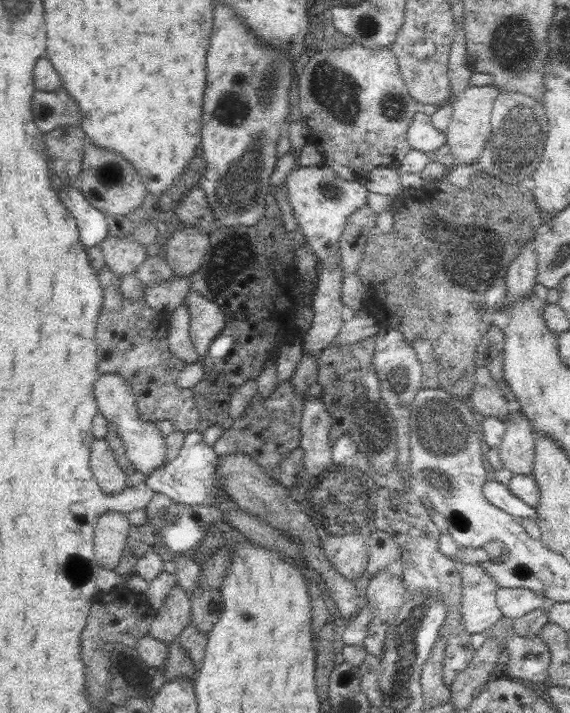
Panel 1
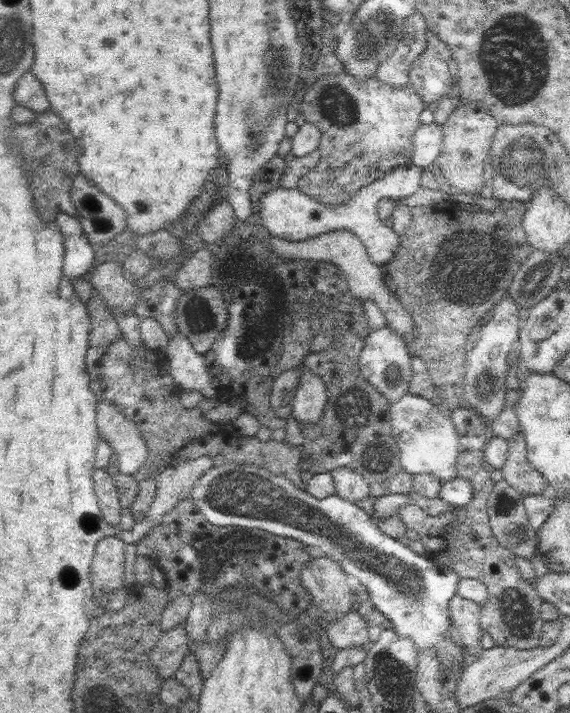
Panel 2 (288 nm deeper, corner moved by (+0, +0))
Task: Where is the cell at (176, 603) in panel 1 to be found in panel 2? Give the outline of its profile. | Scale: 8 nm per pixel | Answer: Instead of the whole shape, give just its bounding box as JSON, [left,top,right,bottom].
[149,626,189,680]

